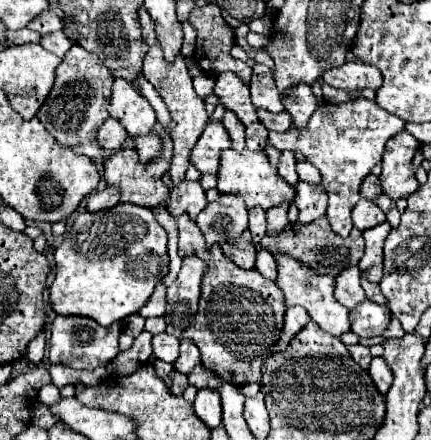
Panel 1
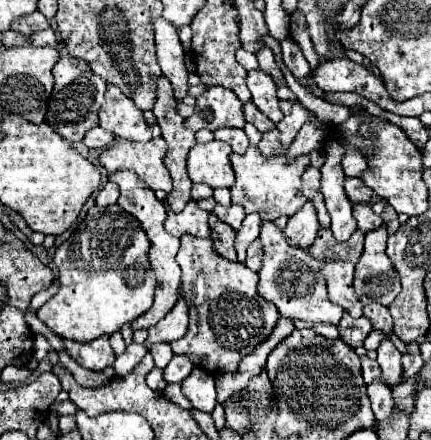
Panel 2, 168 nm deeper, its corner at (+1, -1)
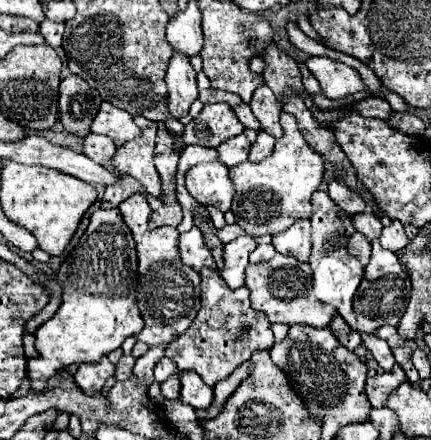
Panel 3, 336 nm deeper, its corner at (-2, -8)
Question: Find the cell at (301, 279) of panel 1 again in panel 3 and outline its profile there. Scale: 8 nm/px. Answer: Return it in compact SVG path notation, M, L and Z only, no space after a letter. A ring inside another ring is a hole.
M275 254L269 262L247 266L245 286L251 290L251 306L255 310L265 312L271 322L327 328L337 312L335 308L311 298L311 284L313 284L313 278L311 278L309 264L303 264L293 256Z

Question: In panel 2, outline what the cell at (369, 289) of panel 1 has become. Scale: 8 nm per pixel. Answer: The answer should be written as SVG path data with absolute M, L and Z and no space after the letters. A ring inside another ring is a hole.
M370 303L364 307L364 315L372 321L372 327L380 333L384 333L386 337L392 333L392 315L384 305L378 303Z

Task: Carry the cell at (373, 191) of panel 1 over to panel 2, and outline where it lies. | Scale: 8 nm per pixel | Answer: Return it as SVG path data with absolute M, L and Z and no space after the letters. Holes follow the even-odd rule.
M346 177L344 179L344 191L346 191L346 197L352 201L352 203L368 203L370 197L372 197L372 191L356 177L356 179L350 179Z

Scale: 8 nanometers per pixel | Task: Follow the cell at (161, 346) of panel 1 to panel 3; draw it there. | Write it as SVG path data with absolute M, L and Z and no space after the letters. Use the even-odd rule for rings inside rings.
M163 358L157 366L155 366L155 382L165 382L171 374L177 372L177 364L169 358Z

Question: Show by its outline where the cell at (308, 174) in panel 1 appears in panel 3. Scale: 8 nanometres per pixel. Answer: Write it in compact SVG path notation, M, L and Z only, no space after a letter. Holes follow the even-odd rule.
M323 190L313 192L311 204L313 204L313 216L311 216L313 252L309 256L309 266L313 270L313 294L319 302L335 306L337 312L343 316L343 320L353 330L357 330L357 320L355 320L355 312L353 312L353 296L355 296L357 286L361 284L363 266L359 264L359 260L355 260L345 250L347 248L347 238L343 236L343 226L339 224L341 208Z

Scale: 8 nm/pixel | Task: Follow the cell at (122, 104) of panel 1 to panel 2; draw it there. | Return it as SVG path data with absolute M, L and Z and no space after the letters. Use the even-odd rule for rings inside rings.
M114 85L106 87L106 101L98 113L98 125L130 141L148 141L152 137L142 111Z

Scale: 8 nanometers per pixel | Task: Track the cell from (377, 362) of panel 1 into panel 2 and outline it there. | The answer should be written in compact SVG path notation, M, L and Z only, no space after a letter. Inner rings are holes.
M374 381L372 385L368 385L368 397L370 397L376 421L384 421L386 417L390 417L390 413L394 409L394 399L392 399L392 393L390 393L388 385L382 385L380 381Z

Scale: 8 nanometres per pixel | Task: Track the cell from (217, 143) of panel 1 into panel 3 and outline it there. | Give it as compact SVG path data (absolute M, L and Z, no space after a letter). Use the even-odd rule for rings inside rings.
M219 160L191 166L185 174L185 186L189 194L203 206L213 204L221 212L231 208L235 184L229 180L229 168Z

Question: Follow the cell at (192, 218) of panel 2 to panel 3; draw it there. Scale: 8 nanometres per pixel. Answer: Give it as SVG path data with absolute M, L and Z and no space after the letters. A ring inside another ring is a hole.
M193 226L189 232L179 234L179 256L185 264L189 264L195 272L201 268L215 268L215 260L209 252L209 248L203 242L203 234L197 226Z

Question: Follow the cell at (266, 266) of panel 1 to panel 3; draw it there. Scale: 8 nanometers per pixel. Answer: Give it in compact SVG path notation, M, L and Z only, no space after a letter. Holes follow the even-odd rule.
M259 244L253 252L251 252L251 256L249 256L249 262L251 264L259 264L259 262L269 262L271 258L273 258L273 254L275 254L275 248L273 248L273 244Z

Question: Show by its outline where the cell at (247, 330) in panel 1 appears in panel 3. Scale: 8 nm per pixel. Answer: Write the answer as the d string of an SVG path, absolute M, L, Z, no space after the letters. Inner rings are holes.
M203 268L199 272L199 276L201 276L201 308L199 308L193 324L167 346L167 358L171 358L179 366L181 372L193 370L203 378L205 384L215 386L219 380L225 380L239 364L249 360L253 356L253 352L263 350L263 348L271 348L273 346L273 332L271 332L271 322L267 320L267 314L251 308L247 286L231 290L223 282L223 278L219 276L219 270L211 270L211 268Z

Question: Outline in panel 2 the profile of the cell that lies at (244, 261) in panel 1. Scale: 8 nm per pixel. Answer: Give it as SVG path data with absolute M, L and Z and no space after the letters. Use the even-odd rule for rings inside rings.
M210 213L208 225L210 225L210 233L212 233L214 251L228 261L236 261L236 251L234 251L236 231L230 225L224 225L214 213Z

